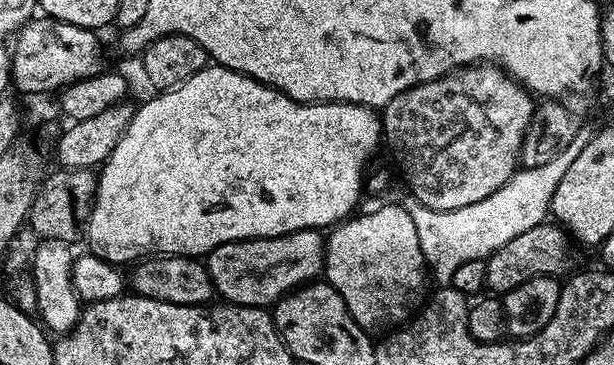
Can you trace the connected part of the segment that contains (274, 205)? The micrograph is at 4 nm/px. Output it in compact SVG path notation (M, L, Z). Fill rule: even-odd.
M207 64L203 70L196 72L196 76L192 76L192 80L184 80L184 84L176 89L163 90L153 96L155 98L148 99L142 107L139 105L135 109L124 136L120 136L120 144L112 148L97 171L98 187L94 193L94 205L90 207L90 216L86 220L84 235L90 241L89 249L105 262L133 264L143 256L164 254L205 256L220 244L229 242L275 238L301 230L321 231L322 226L333 228L359 209L358 201L362 198L362 186L364 190L364 179L368 174L366 165L377 152L378 142L380 146L384 138L382 120L377 109L351 102L297 102L274 86L266 86L246 74L217 64Z

